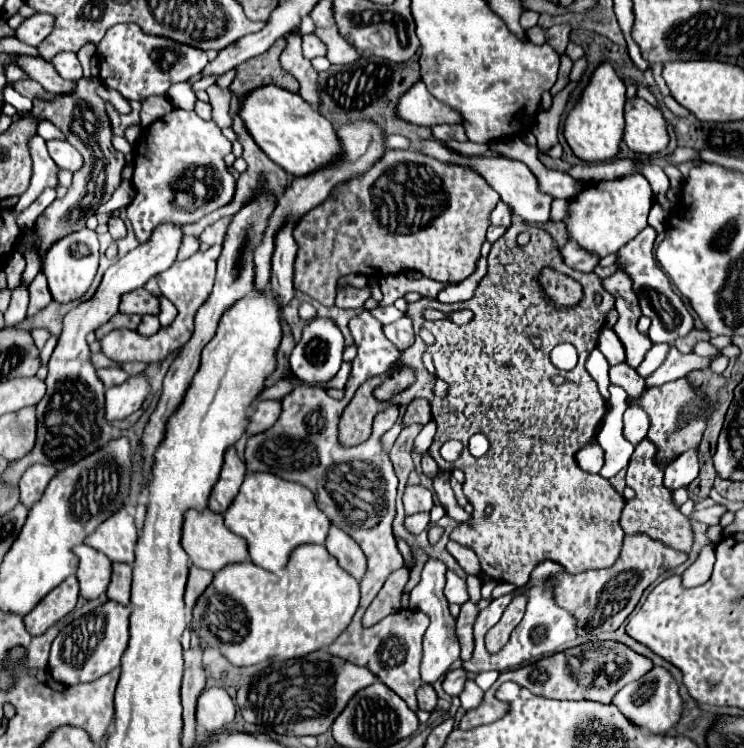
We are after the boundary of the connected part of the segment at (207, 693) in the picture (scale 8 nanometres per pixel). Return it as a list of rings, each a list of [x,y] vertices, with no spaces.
[[[207,688],[197,700],[197,726],[199,730],[219,732],[235,718],[235,702],[231,696],[219,688]]]

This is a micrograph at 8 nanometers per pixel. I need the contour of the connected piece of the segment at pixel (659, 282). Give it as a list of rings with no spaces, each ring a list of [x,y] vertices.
[[[647,226],[643,232],[639,232],[639,236],[635,236],[635,240],[627,242],[619,250],[617,268],[623,270],[631,278],[633,292],[639,294],[641,314],[651,318],[651,328],[649,328],[651,342],[673,344],[679,336],[685,336],[693,328],[693,318],[691,318],[689,310],[685,308],[683,300],[679,298],[679,294],[669,284],[669,278],[665,276],[665,272],[657,266],[657,262],[653,262],[653,242],[655,242],[655,236],[657,236],[657,232],[651,226]]]

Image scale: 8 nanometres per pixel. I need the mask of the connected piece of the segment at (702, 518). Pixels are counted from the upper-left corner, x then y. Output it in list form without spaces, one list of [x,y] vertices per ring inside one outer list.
[[[715,504],[715,506],[705,508],[705,510],[701,510],[701,512],[693,512],[693,514],[691,514],[691,522],[705,522],[707,526],[711,526],[711,524],[717,524],[717,522],[719,522],[719,518],[721,518],[723,512],[725,512],[725,508]]]

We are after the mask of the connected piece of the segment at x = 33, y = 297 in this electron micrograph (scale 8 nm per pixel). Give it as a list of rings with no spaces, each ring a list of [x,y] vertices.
[[[41,272],[35,276],[35,280],[29,284],[29,288],[33,288],[33,294],[29,294],[27,314],[33,316],[37,310],[41,310],[43,306],[47,306],[53,298],[51,298],[51,292],[47,288],[47,278]]]

